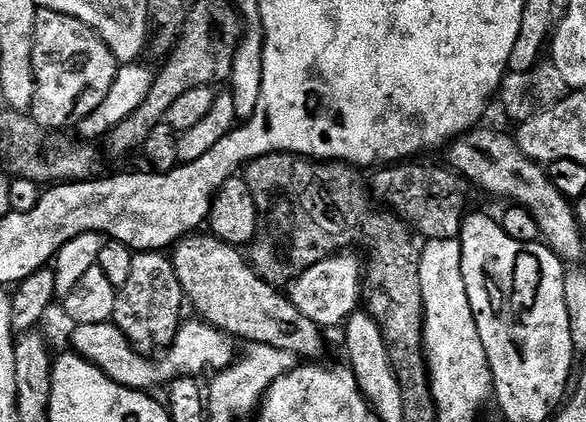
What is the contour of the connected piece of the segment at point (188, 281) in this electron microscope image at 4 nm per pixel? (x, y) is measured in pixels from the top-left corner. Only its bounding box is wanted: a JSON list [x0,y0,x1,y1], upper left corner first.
[170,233,325,361]

